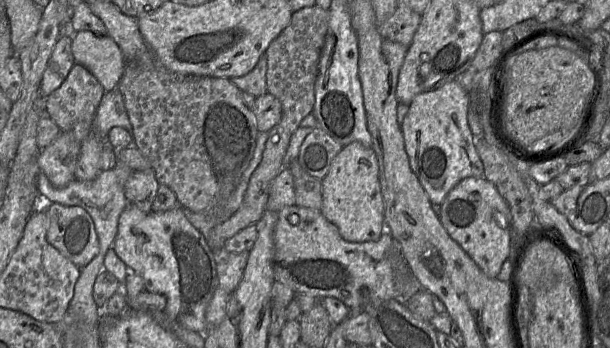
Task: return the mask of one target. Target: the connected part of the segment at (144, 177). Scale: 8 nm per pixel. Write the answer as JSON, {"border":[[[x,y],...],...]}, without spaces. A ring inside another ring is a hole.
{"border":[[[153,169],[134,170],[125,183],[126,198],[141,211],[152,212],[159,185]]]}

